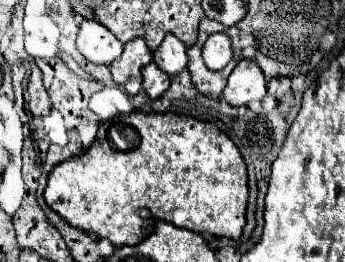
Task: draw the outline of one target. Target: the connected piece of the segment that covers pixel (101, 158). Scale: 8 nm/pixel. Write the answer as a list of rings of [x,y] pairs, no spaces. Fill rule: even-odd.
[[[132,112],[132,114],[118,116],[118,118],[102,122],[100,130],[98,130],[98,136],[90,144],[90,148],[84,150],[84,154],[56,164],[54,170],[48,176],[48,184],[46,184],[46,190],[44,190],[44,200],[70,226],[80,228],[84,232],[94,232],[98,238],[108,238],[114,246],[136,246],[138,242],[142,242],[150,234],[150,224],[144,218],[140,218],[140,214],[138,214],[140,208],[148,208],[154,218],[170,222],[170,224],[174,224],[178,228],[186,228],[186,230],[192,230],[192,232],[208,232],[208,234],[218,236],[218,238],[224,236],[224,238],[230,238],[230,240],[238,240],[240,234],[242,234],[242,228],[246,224],[246,216],[244,216],[246,214],[246,202],[248,202],[246,166],[244,166],[244,160],[240,158],[240,152],[236,150],[234,142],[226,134],[222,134],[214,124],[200,122],[200,120],[194,120],[190,116],[178,116],[178,114],[156,114],[156,112],[154,114],[142,114],[142,112]]]

